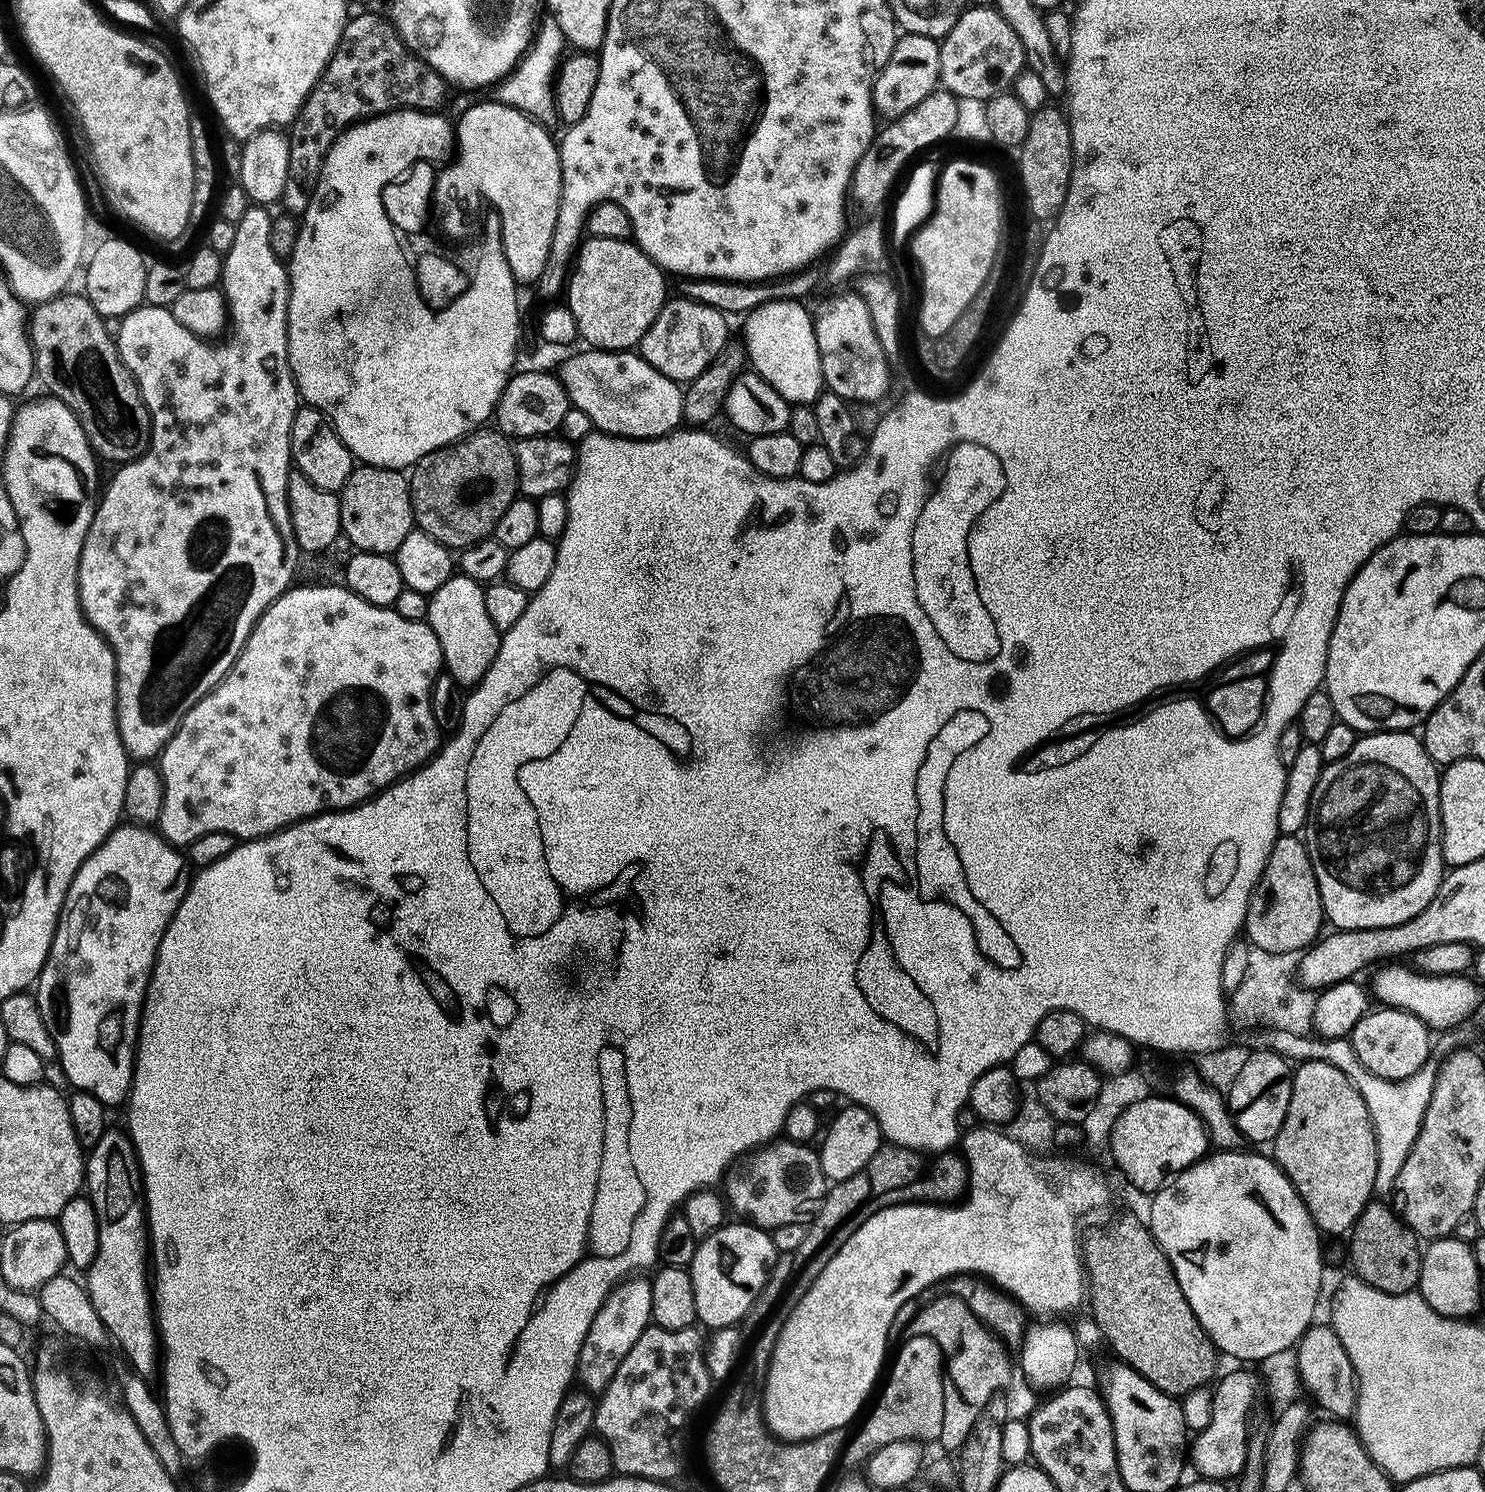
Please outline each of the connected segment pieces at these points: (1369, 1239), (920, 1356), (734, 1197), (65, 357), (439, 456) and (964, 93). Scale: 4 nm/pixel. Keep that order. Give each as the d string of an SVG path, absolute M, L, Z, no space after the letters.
M1387 1203L1384 1204L1369 1204L1350 1233L1352 1268L1356 1271L1353 1273L1386 1294L1405 1296L1407 1292L1416 1292L1420 1286L1420 1275L1424 1265L1422 1241L1408 1229L1408 1225Z
M914 1336L912 1339L912 1348L908 1348L908 1352L904 1353L904 1360L894 1360L890 1371L887 1373L886 1380L892 1383L892 1388L883 1385L883 1389L892 1392L892 1400L896 1400L896 1404L881 1404L875 1401L873 1412L867 1413L868 1421L860 1428L860 1433L856 1437L847 1441L842 1457L842 1468L852 1474L855 1468L863 1469L867 1465L868 1459L874 1454L878 1454L878 1450L882 1446L890 1446L891 1444L901 1444L907 1440L915 1440L925 1446L935 1445L942 1438L942 1426L946 1422L946 1406L948 1405L949 1385L946 1383L946 1369L944 1367L944 1355L940 1352L940 1348L933 1340L925 1336Z
M778 1140L743 1157L726 1178L729 1205L753 1227L775 1232L796 1224L807 1225L828 1195L830 1182L822 1170L819 1151L811 1145Z
M65 294L56 297L54 300L48 300L45 304L39 305L31 313L30 316L30 343L33 350L36 352L36 374L39 383L44 383L49 388L51 395L55 399L62 401L66 406L70 406L70 410L78 418L78 422L82 426L82 430L86 434L86 438L90 442L92 451L96 453L97 457L101 461L113 460L113 465L119 466L121 464L127 464L129 460L135 460L137 455L143 453L144 449L148 447L148 441L150 439L150 433L152 431L152 416L148 413L148 407L146 402L142 398L142 394L138 390L136 380L132 377L132 372L126 370L126 366L122 362L120 353L116 350L116 341L110 335L108 336L109 326L106 320L100 316L97 310L94 310L94 306L84 294L78 294L78 296L72 296L73 294Z
M488 426L426 454L426 458L419 460L411 469L410 483L415 527L449 550L473 548L475 544L493 539L498 524L521 495L513 441Z
M974 6L967 9L958 25L945 36L940 47L938 73L943 89L956 99L985 103L1007 93L1026 70L1022 41L997 9Z

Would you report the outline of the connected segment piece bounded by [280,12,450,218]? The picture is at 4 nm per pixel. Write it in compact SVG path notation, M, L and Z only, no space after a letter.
M372 12L353 15L323 78L289 127L290 165L281 207L296 218L303 217L329 150L349 128L390 112L439 113L448 100L448 92L450 86L442 74L410 51L387 15L375 16Z

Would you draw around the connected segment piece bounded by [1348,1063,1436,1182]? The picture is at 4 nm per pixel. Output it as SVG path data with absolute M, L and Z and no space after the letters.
M1357 1063L1354 1068L1348 1072L1348 1077L1358 1094L1362 1094L1362 1102L1366 1102L1366 1110L1370 1110L1376 1131L1380 1155L1378 1181L1394 1182L1398 1174L1402 1174L1402 1166L1406 1166L1406 1158L1410 1158L1410 1150L1414 1150L1418 1134L1424 1128L1424 1119L1436 1085L1435 1077L1418 1072L1405 1080L1387 1080L1371 1073L1364 1064Z

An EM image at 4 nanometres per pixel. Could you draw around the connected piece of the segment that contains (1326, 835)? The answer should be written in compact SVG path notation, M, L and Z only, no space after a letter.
M1412 732L1365 735L1357 739L1354 750L1350 750L1342 762L1325 767L1318 790L1314 790L1306 843L1312 869L1318 878L1324 915L1335 931L1402 926L1432 905L1446 875L1440 812L1441 777L1438 765L1424 748L1423 739Z

